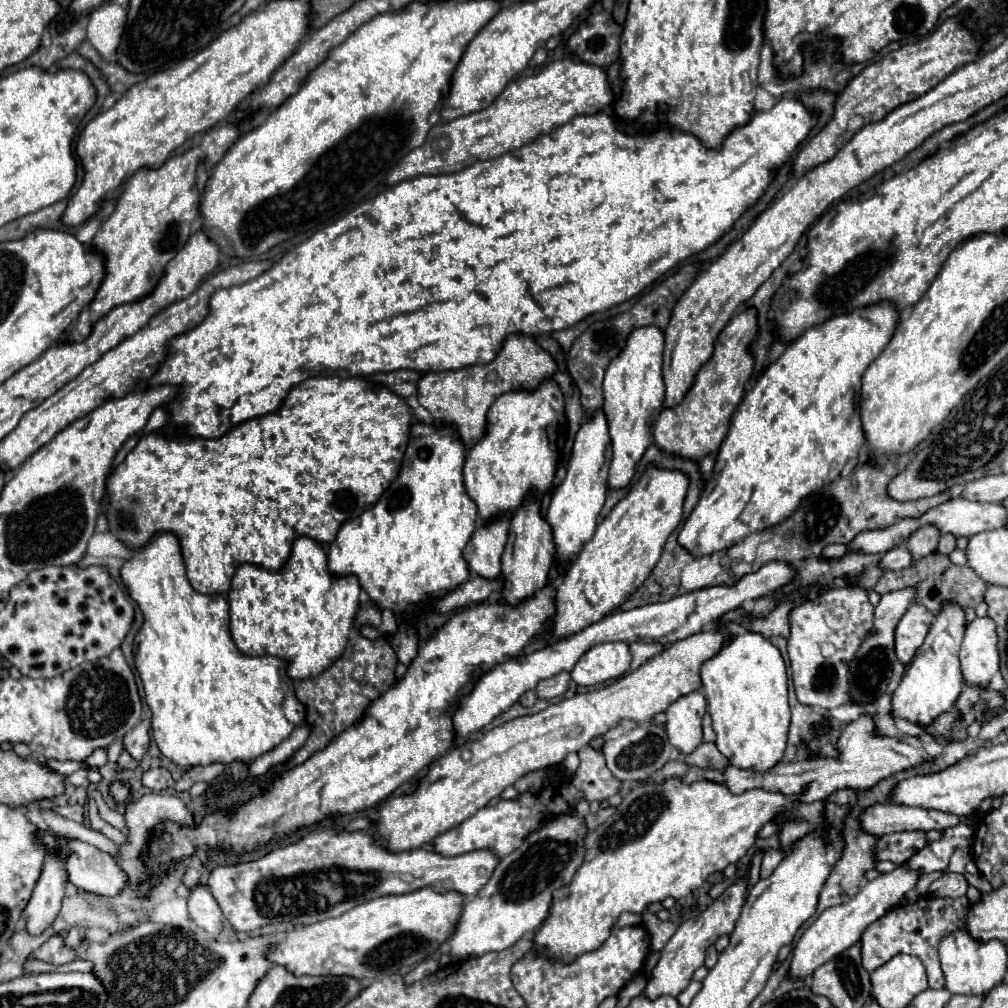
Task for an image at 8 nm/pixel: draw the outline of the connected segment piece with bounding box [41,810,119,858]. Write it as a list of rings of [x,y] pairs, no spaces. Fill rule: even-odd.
[[[43,810],[41,816],[43,816],[43,820],[45,820],[45,824],[47,824],[49,830],[59,832],[59,834],[69,836],[69,838],[75,838],[75,840],[81,840],[81,842],[87,842],[87,844],[91,844],[91,846],[97,846],[97,848],[101,848],[103,852],[107,852],[107,854],[111,854],[111,856],[115,856],[115,858],[119,856],[117,844],[111,842],[109,838],[105,838],[101,832],[95,832],[95,830],[91,830],[91,828],[85,828],[85,826],[79,824],[79,822],[67,820],[67,818],[55,814],[53,810]]]

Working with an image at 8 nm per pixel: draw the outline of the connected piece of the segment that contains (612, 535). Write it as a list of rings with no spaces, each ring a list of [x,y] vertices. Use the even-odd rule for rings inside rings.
[[[647,468],[633,490],[611,510],[611,514],[597,526],[593,538],[583,546],[577,558],[571,562],[565,572],[563,584],[555,592],[555,616],[553,616],[553,632],[581,632],[589,624],[605,618],[607,614],[619,610],[619,606],[647,580],[655,564],[659,562],[661,548],[669,534],[677,528],[683,516],[683,500],[687,494],[689,478],[681,472]]]

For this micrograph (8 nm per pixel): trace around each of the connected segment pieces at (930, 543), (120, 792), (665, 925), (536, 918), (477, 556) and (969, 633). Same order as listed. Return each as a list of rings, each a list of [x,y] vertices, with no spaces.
[[[927,524],[925,528],[919,528],[909,540],[907,540],[907,548],[913,554],[913,560],[919,560],[927,554],[933,554],[937,550],[937,542],[939,542],[941,532],[937,532],[937,528],[933,528],[933,524]]]
[[[111,782],[109,794],[117,804],[127,804],[131,800],[131,786],[127,786],[123,782]]]
[[[651,912],[643,914],[643,926],[647,928],[647,932],[651,936],[650,949],[652,952],[661,951],[671,936],[673,936],[673,922],[671,920],[663,922]]]
[[[579,802],[579,816],[561,814],[545,822],[539,830],[529,834],[521,848],[505,856],[495,868],[491,880],[463,904],[463,912],[449,936],[449,954],[457,961],[483,956],[513,946],[527,934],[533,934],[549,914],[551,894],[567,886],[581,866],[585,856],[583,838],[587,834],[583,816],[589,812],[589,802]]]
[[[501,516],[487,526],[479,526],[463,552],[469,570],[485,576],[487,580],[497,580],[497,576],[501,576],[501,554],[507,542],[507,534],[507,516]]]
[[[975,618],[967,624],[961,644],[961,672],[971,686],[987,686],[999,672],[997,632],[991,618]]]

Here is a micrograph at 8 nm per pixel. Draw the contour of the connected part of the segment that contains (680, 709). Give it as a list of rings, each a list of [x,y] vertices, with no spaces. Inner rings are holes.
[[[697,690],[687,696],[681,696],[667,708],[669,720],[669,742],[679,750],[679,754],[691,754],[701,742],[701,718],[707,712],[707,700]]]

